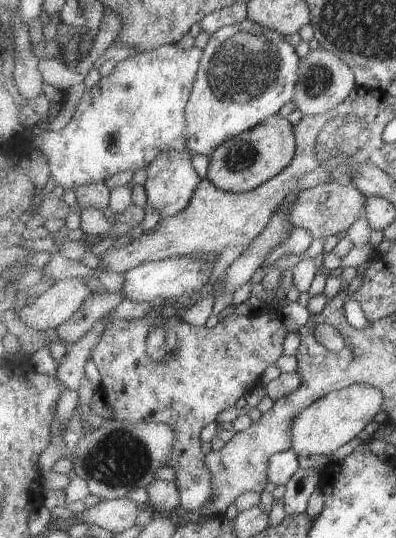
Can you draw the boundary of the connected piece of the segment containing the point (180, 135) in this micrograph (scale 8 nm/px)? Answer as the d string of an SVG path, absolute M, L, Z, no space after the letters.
M169 44L137 54L118 62L114 72L102 77L94 87L85 90L71 121L59 131L26 129L23 139L29 148L41 150L50 163L56 185L74 191L89 184L100 184L123 171L147 169L167 150L187 150L187 106L203 60L198 47L182 48Z

